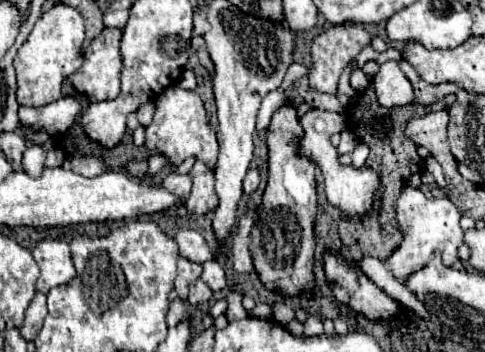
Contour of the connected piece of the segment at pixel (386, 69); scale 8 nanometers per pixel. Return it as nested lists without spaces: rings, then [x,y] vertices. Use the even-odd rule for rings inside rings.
[[[385,62],[377,72],[377,76],[373,78],[373,86],[377,92],[379,104],[385,108],[405,106],[405,104],[411,104],[413,100],[413,88],[397,62]]]

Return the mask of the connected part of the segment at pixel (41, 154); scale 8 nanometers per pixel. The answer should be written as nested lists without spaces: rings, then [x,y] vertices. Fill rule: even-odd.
[[[29,146],[23,154],[23,170],[31,178],[39,178],[45,168],[45,150],[41,146]]]

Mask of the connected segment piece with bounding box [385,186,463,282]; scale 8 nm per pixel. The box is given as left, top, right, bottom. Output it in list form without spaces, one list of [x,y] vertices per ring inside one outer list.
[[[405,186],[397,200],[397,222],[405,232],[405,238],[399,248],[385,260],[393,276],[405,282],[407,274],[411,274],[411,270],[419,270],[419,266],[425,266],[435,250],[443,254],[443,262],[447,262],[447,266],[453,266],[459,260],[457,248],[463,244],[463,230],[459,220],[461,212],[449,198],[427,198],[421,190]]]

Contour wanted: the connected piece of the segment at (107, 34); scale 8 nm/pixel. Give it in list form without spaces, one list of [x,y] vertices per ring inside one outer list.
[[[105,28],[99,38],[95,38],[89,48],[85,50],[85,62],[83,66],[69,76],[71,84],[77,88],[79,94],[87,94],[89,102],[99,100],[113,100],[119,94],[119,78],[123,70],[123,56],[121,56],[121,38],[123,32],[119,28]]]

